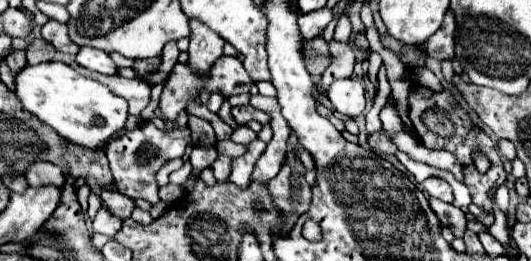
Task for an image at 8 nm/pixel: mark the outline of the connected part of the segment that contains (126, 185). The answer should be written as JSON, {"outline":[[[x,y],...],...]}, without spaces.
{"outline":[[[145,121],[135,131],[129,131],[123,137],[111,141],[107,145],[107,157],[109,157],[115,187],[133,199],[145,199],[149,203],[157,203],[157,183],[155,183],[157,171],[167,161],[175,157],[183,157],[189,141],[191,141],[189,129],[175,129],[163,133],[151,121]]]}

